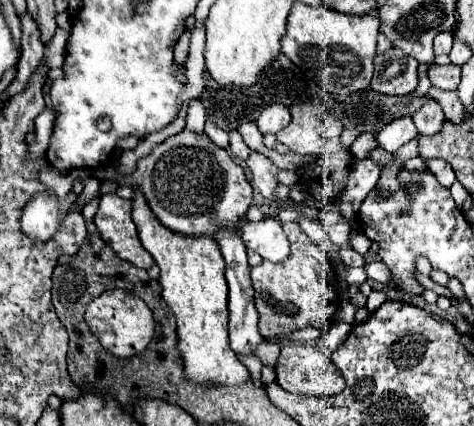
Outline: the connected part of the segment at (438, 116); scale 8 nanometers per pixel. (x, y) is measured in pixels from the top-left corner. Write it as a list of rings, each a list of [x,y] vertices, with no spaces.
[[[426,100],[426,104],[412,116],[412,120],[420,136],[434,136],[442,132],[444,116],[442,116],[442,108],[438,108],[438,102],[434,100]]]

